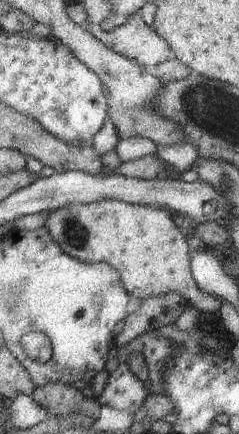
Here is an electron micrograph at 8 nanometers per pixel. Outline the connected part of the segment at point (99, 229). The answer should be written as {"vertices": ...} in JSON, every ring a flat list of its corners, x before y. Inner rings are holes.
{"vertices":[[105,200,89,205,69,204,50,213,45,225,71,257,90,264,111,264,119,272,127,293,135,302,179,294,202,313,215,314,221,308,223,299,203,292,195,281,188,237,179,231,168,209,121,200]]}

